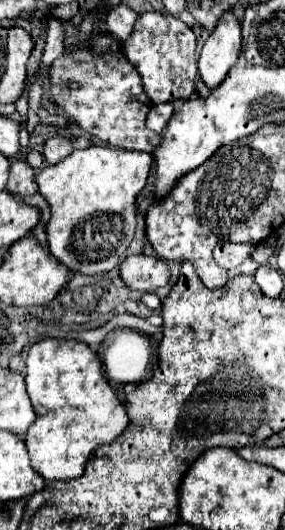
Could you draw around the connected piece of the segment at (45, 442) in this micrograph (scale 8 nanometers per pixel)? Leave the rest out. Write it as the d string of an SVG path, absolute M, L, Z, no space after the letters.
M42 340L34 344L28 352L26 360L26 390L30 394L36 420L26 432L26 448L32 462L32 468L46 480L76 480L84 474L84 466L92 452L98 446L112 444L122 430L128 426L128 416L120 400L116 398L114 390L110 388L108 380L102 374L102 364L98 356L82 342L76 340Z

